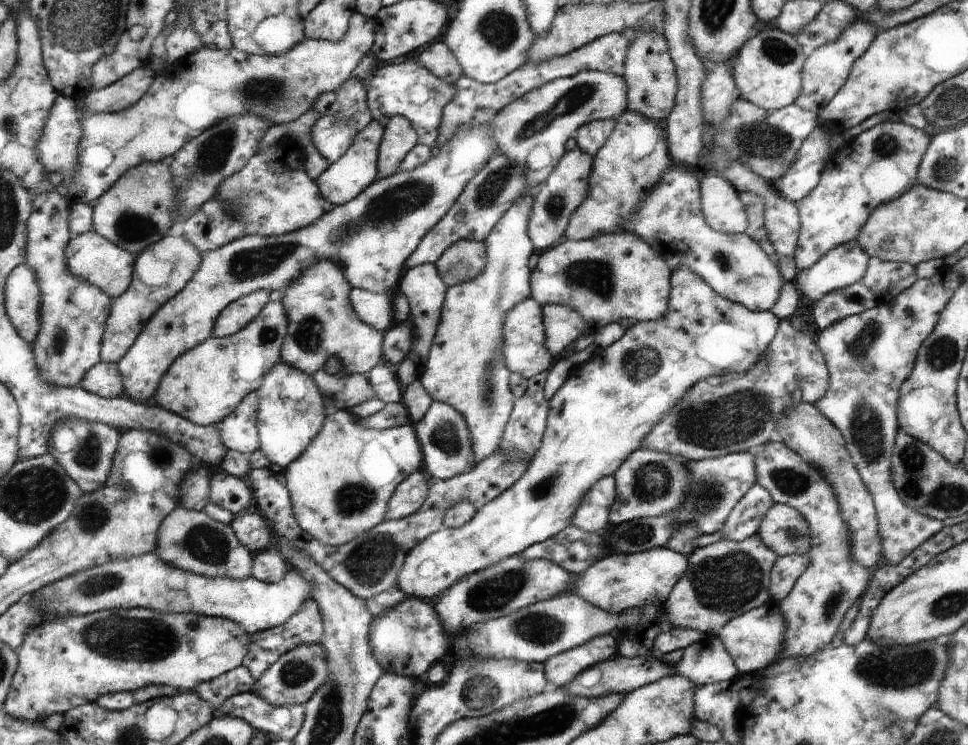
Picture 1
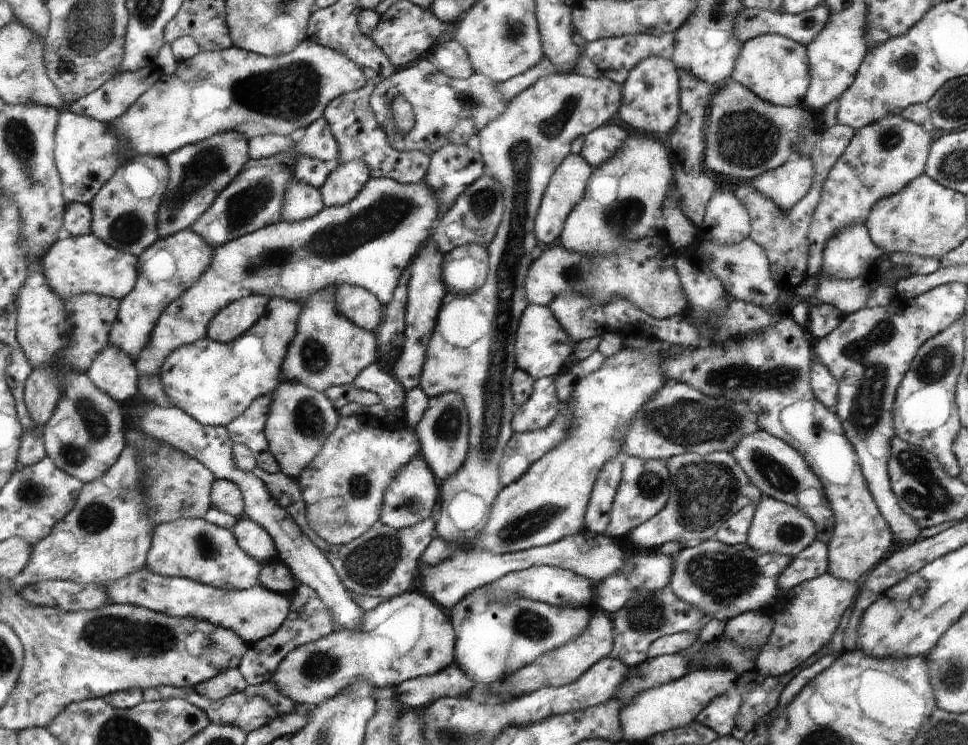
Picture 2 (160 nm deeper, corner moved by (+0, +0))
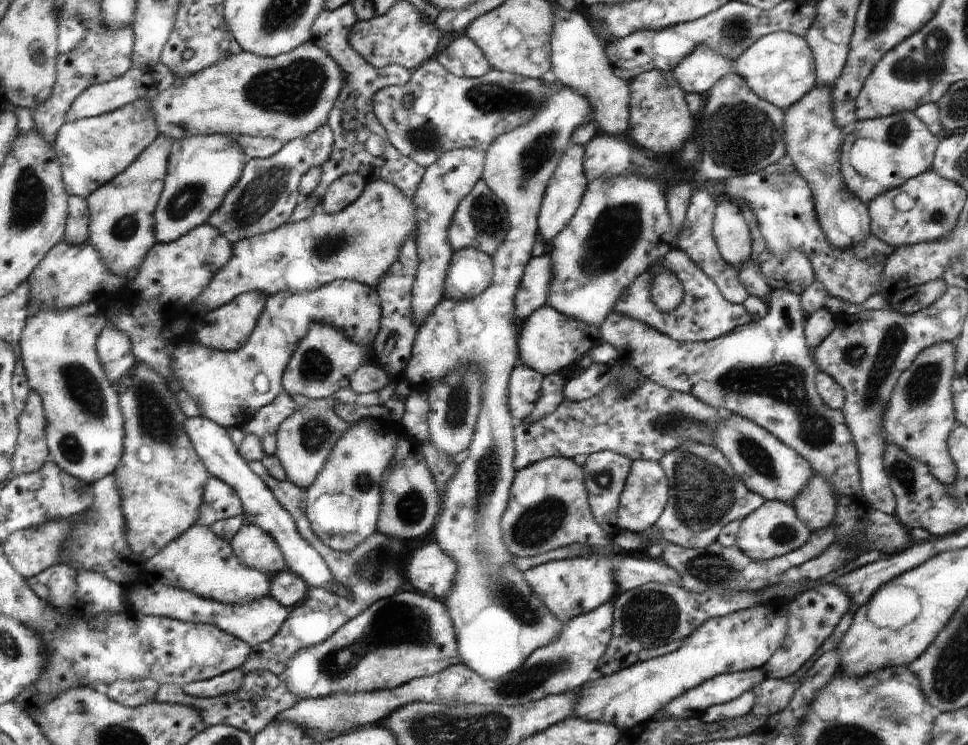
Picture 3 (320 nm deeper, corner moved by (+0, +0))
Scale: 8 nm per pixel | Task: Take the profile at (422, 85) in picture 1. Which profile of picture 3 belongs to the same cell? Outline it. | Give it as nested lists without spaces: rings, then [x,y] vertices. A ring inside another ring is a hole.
[[[430,59],[428,62],[424,62],[418,70],[410,71],[410,81],[406,82],[406,84],[402,84],[402,86],[390,85],[378,90],[373,96],[373,111],[376,118],[380,121],[380,124],[386,129],[388,140],[392,143],[392,146],[394,146],[400,154],[413,159],[413,161],[418,163],[419,166],[428,168],[428,166],[434,165],[434,162],[437,162],[438,158],[442,157],[442,154],[456,148],[472,148],[486,153],[486,150],[489,150],[489,146],[493,144],[494,138],[498,138],[501,134],[510,132],[510,130],[514,130],[514,128],[524,126],[526,122],[530,122],[530,120],[540,112],[542,104],[546,104],[546,98],[548,98],[552,92],[554,92],[554,90],[552,90],[552,84],[546,79],[543,79],[542,83],[541,79],[524,78],[523,76],[518,76],[518,74],[500,72],[499,70],[491,70],[482,77],[458,77],[447,71],[437,60]],[[406,94],[412,94],[414,98],[413,104],[408,111],[404,108],[404,100],[402,100],[402,98],[406,97]]]

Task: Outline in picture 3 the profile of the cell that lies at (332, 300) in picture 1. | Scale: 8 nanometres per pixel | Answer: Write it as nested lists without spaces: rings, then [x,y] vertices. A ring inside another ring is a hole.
[[[314,324],[297,346],[284,374],[284,393],[295,399],[330,400],[334,393],[349,386],[353,374],[362,366],[367,350],[342,329]]]

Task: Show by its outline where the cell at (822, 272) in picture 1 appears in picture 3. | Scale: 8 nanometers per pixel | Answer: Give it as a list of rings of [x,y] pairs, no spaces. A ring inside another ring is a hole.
[[[815,85],[802,102],[785,110],[785,154],[786,159],[796,167],[798,174],[812,188],[816,199],[817,218],[827,239],[834,247],[848,248],[859,245],[872,233],[869,207],[852,191],[845,189],[841,170],[842,138],[845,133],[835,125],[831,98],[832,86]]]

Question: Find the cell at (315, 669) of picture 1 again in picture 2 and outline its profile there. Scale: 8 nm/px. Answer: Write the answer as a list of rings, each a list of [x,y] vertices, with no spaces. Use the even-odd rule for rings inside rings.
[[[410,588],[408,591],[405,593],[399,594],[397,597],[391,598],[391,599],[386,599],[385,601],[382,601],[378,606],[375,606],[373,609],[370,609],[368,612],[364,612],[365,616],[362,617],[361,620],[361,625],[357,629],[340,629],[337,631],[334,631],[333,633],[330,633],[326,638],[319,638],[317,641],[311,642],[311,643],[306,643],[305,645],[300,645],[297,649],[294,649],[288,656],[285,658],[284,661],[281,662],[280,668],[275,670],[275,673],[273,674],[272,680],[277,683],[277,686],[280,688],[280,691],[283,695],[286,695],[288,698],[291,698],[298,707],[317,707],[318,705],[321,705],[323,702],[326,702],[329,700],[329,698],[336,697],[340,693],[344,692],[344,690],[348,689],[353,683],[357,683],[358,681],[368,681],[374,688],[375,690],[383,689],[384,687],[392,687],[396,688],[398,685],[401,685],[404,681],[408,681],[409,679],[416,678],[416,676],[430,676],[433,674],[436,674],[437,672],[440,672],[441,670],[446,669],[446,666],[450,666],[451,664],[454,663],[454,628],[452,628],[453,624],[450,624],[450,620],[446,618],[446,614],[444,614],[444,610],[436,604],[436,602],[432,602],[430,598],[426,598],[424,596],[424,592],[422,593],[422,596],[420,596],[420,592],[412,592],[412,588]]]

